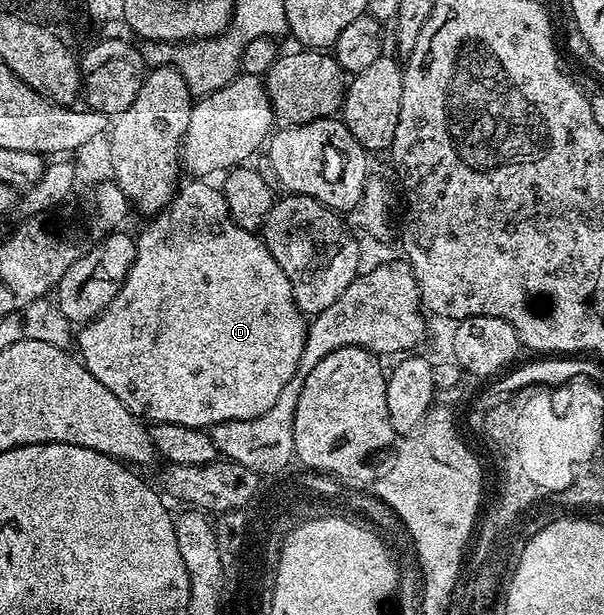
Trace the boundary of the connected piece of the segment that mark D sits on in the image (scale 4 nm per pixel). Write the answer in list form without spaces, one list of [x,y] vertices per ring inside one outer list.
[[[189,179],[186,185],[184,182],[170,204],[148,222],[150,225],[141,234],[136,234],[135,263],[131,263],[123,287],[95,320],[84,322],[75,333],[75,349],[81,364],[87,367],[87,371],[91,371],[91,375],[95,375],[95,379],[99,379],[99,383],[103,383],[103,387],[112,391],[119,403],[149,423],[179,423],[183,427],[208,430],[223,421],[256,419],[263,415],[263,411],[271,411],[283,387],[287,387],[287,383],[291,383],[291,379],[297,376],[299,359],[303,355],[303,343],[307,339],[307,317],[295,303],[291,283],[287,275],[283,275],[283,267],[275,263],[271,251],[267,251],[264,240],[256,232],[233,222],[229,217],[224,192],[209,183],[205,179]]]

